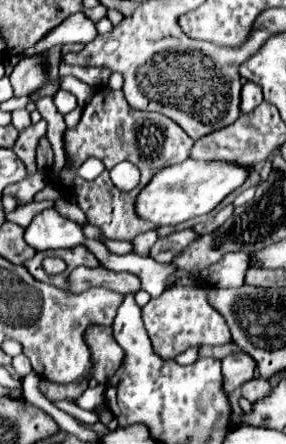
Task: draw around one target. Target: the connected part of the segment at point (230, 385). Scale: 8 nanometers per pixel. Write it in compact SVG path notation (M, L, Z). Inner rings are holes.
M231 354L223 358L223 392L231 394L243 382L253 378L255 360L247 354Z

